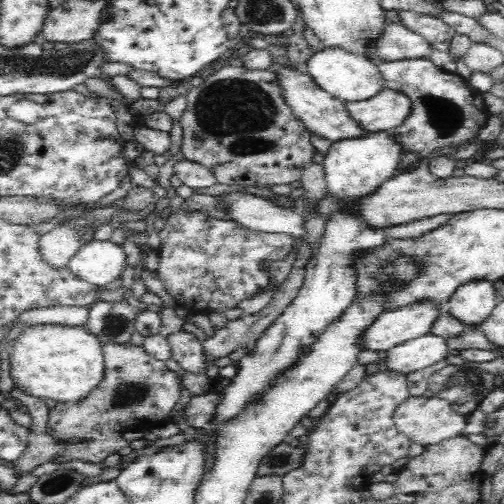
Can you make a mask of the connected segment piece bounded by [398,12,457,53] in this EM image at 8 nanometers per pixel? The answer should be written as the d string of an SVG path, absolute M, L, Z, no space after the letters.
M398 12L401 24L412 32L416 32L432 43L432 47L440 52L452 52L452 40L456 36L456 30L445 24L442 19L432 18L426 14L416 12Z

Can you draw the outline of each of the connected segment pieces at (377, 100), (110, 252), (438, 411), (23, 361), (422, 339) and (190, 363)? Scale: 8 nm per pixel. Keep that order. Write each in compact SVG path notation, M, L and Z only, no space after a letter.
M384 87L370 100L346 103L350 115L368 132L392 132L412 111L412 99L398 89Z
M93 241L82 246L70 258L67 267L78 277L104 287L113 282L126 267L126 254L122 247L112 242Z
M410 396L394 410L394 423L410 439L410 442L418 444L433 445L440 441L462 435L466 428L466 415L458 414L452 410L450 401L438 397Z
M46 324L32 326L25 329L12 344L9 366L10 376L14 386L26 389L28 395L38 397L40 400L75 401L84 398L92 392L104 378L104 353L103 342L95 334L87 332L84 327L70 327Z
M428 333L386 351L386 367L404 374L428 368L450 354L447 338Z
M174 332L167 337L172 347L172 358L186 372L205 372L205 356L201 341L188 332Z

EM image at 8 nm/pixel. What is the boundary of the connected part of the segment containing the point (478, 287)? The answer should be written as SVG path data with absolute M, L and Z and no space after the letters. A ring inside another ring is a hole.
M466 281L452 293L448 313L476 329L492 314L497 303L492 281Z

